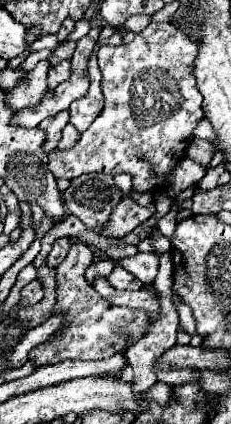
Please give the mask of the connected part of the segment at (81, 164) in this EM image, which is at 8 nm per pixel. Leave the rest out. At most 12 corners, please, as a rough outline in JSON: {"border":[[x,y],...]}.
{"border":[[173,22],[101,46],[105,108],[55,178],[163,188],[203,120]]}

